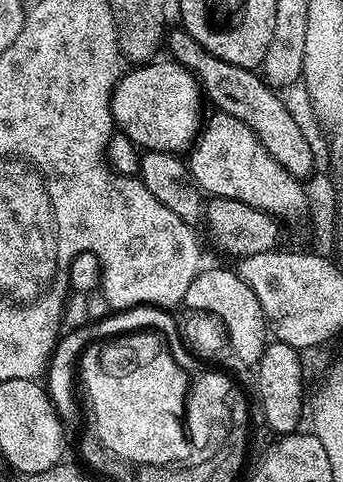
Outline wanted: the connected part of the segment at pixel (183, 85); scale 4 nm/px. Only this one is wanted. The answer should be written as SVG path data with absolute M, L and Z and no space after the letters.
M170 57L161 59L132 66L128 75L127 72L120 74L111 94L111 116L118 134L129 137L129 141L133 141L136 147L143 151L183 153L199 138L199 132L205 122L205 114L203 115L205 96L203 88L200 87L198 80L195 79L195 75L190 69L182 67L180 63L176 63Z

